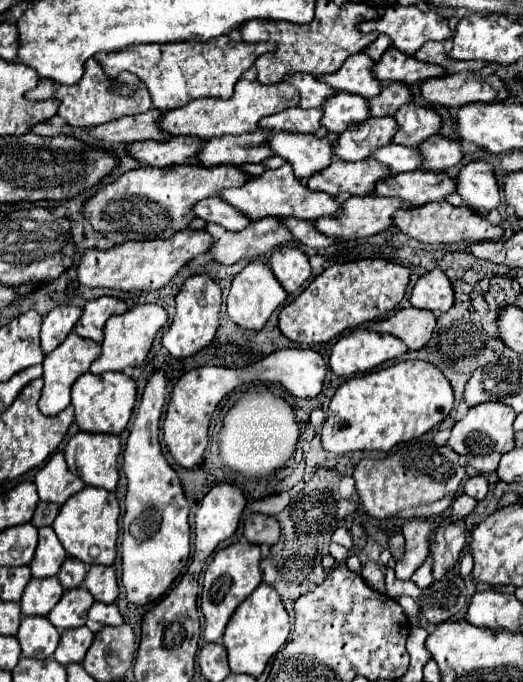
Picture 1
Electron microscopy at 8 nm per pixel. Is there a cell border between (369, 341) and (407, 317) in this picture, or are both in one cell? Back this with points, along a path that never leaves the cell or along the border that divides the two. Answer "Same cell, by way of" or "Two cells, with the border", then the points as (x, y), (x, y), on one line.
Two cells, with the border (368, 329), (374, 332), (392, 334), (392, 336), (402, 340), (409, 348), (409, 351)

